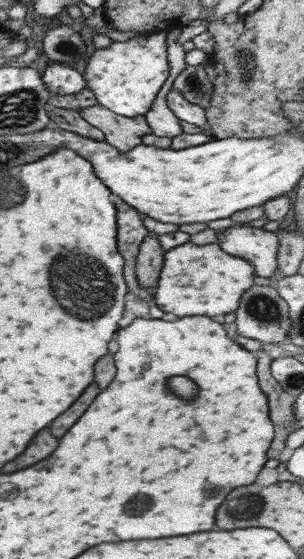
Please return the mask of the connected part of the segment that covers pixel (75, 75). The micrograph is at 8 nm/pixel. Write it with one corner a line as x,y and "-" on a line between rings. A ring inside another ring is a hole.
65,63
48,65
40,76
44,87
51,95
70,95
86,86
82,74

